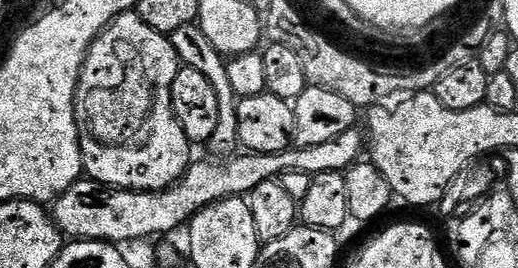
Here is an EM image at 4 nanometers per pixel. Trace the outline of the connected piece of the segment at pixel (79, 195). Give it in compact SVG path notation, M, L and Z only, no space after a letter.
M353 127L350 131L342 131L338 139L318 143L318 147L293 147L281 153L244 151L241 152L241 157L232 157L229 161L193 160L176 184L159 191L109 191L91 179L81 179L56 198L54 220L60 232L68 239L121 243L120 241L140 241L143 237L160 237L163 233L174 232L179 225L187 226L207 205L214 205L227 197L244 197L252 193L258 183L283 178L283 173L315 175L326 171L338 173L351 169L361 160L360 152L363 149L365 152L366 149L366 137L361 133L359 128Z

